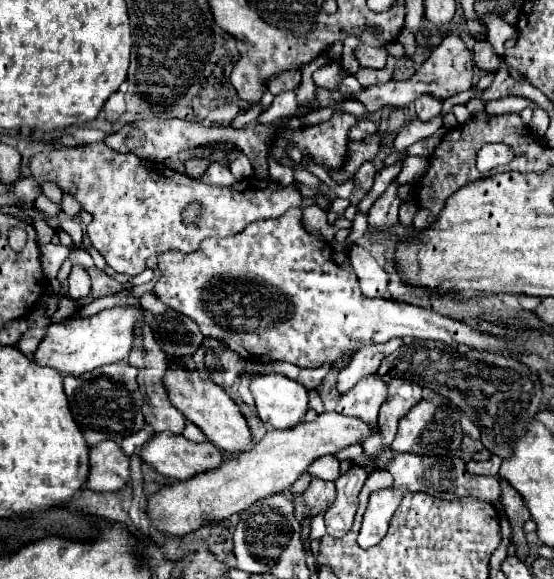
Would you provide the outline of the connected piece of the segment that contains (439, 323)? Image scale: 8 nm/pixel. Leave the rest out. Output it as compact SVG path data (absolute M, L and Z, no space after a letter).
M290 208L284 216L276 218L276 220L260 220L260 222L252 222L252 226L246 226L240 234L236 236L228 236L228 238L206 238L202 244L200 244L200 250L192 252L192 254L182 254L178 250L168 250L164 254L158 256L158 270L160 270L160 280L156 282L154 286L154 296L160 298L166 306L170 306L172 310L178 310L180 314L186 314L188 318L192 318L200 332L208 338L216 338L224 344L228 344L230 350L234 350L240 358L244 360L252 360L252 362L290 362L290 364L296 364L300 368L318 368L322 366L324 362L336 362L336 358L352 348L352 350L358 350L362 346L368 346L368 344L376 344L376 342L386 342L390 338L412 338L412 340L438 340L438 342L446 342L446 344L466 344L466 346L472 346L472 348L478 348L478 350L490 350L490 352L512 352L512 348L506 346L504 340L500 338L494 338L494 336L488 336L488 334L482 334L482 332L476 332L474 328L470 328L468 324L464 322L456 322L456 320L450 320L450 318L444 318L432 310L426 310L426 308L420 308L420 306L412 306L412 304L404 304L404 302L396 302L396 300L386 300L386 298L366 298L362 296L360 292L360 286L358 286L358 278L354 272L348 272L348 270L340 270L334 266L334 272L338 274L324 274L324 268L326 264L330 262L332 258L332 250L330 246L308 234L304 228L302 228L302 210L300 208Z

